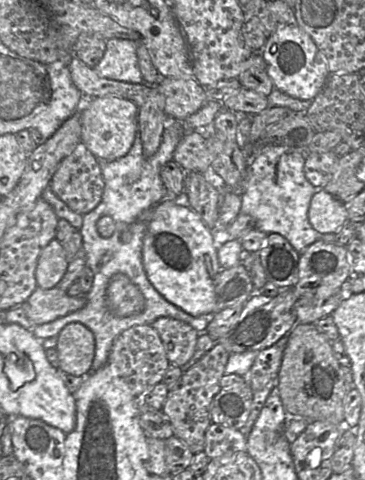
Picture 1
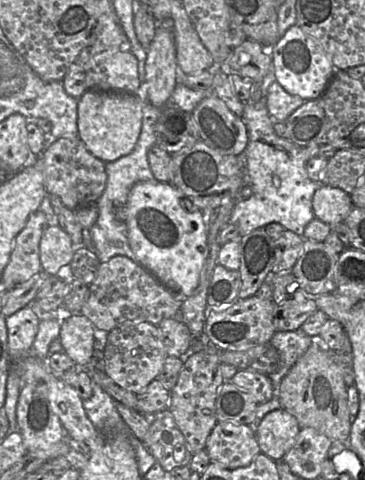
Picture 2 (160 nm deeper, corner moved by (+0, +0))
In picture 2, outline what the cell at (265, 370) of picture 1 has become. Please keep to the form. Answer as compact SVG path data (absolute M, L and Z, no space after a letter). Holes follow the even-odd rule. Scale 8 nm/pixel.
M300 329L276 332L273 335L270 343L278 351L281 365L276 372L268 376L276 389L276 396L282 379L314 341L316 341L314 338L306 335Z

